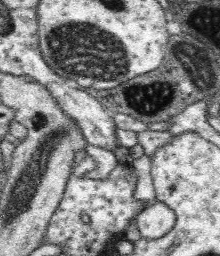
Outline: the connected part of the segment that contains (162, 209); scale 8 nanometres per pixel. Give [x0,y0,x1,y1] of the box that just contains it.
[136,201,176,239]

